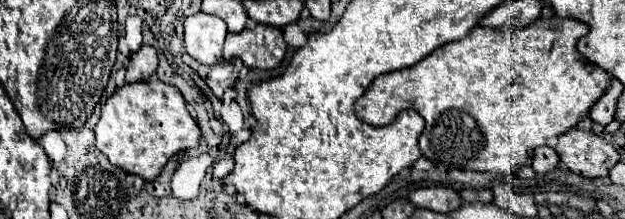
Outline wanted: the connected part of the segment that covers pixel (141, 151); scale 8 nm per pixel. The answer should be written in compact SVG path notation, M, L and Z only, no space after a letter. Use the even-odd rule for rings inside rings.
M151 77L145 83L127 83L117 89L103 105L101 119L93 131L97 151L101 151L113 165L139 175L145 181L155 181L175 153L197 147L201 137L179 89L159 81L157 77Z

